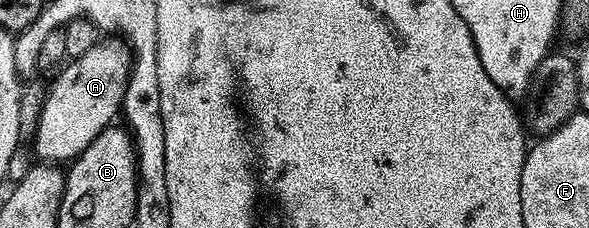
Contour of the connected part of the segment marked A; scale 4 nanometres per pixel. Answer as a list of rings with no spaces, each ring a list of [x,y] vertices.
[[[117,35],[106,37],[109,37],[106,41],[105,38],[98,40],[91,51],[72,58],[54,79],[37,121],[37,153],[42,162],[55,163],[59,159],[64,163],[72,162],[103,130],[118,120],[135,57],[129,41]]]

